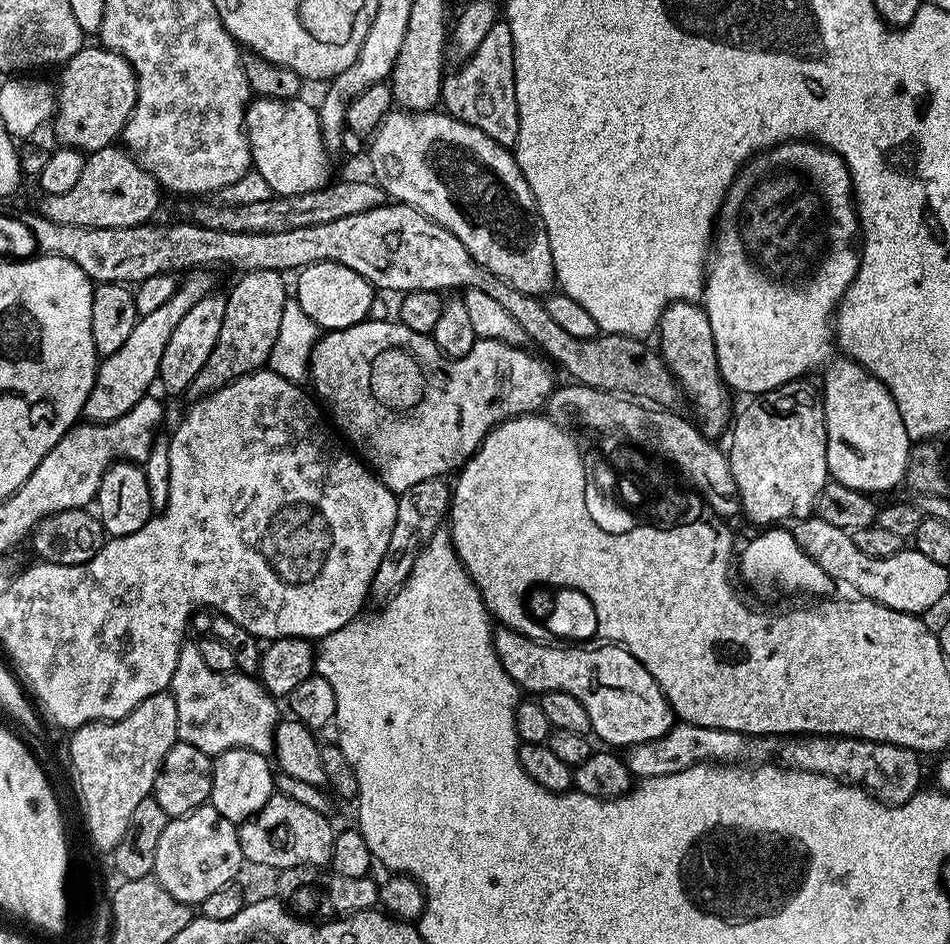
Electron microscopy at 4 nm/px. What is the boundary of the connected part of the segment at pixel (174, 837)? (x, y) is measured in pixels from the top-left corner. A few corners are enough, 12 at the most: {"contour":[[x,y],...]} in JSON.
{"contour":[[211,802],[168,821],[154,875],[199,906],[237,879],[240,829]]}

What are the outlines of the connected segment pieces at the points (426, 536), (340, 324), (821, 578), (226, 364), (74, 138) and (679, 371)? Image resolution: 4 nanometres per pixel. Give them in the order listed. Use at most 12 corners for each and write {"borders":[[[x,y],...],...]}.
{"borders":[[[426,478],[397,495],[390,546],[372,579],[391,600],[442,527],[453,485]],[[350,266],[299,269],[294,298],[317,329],[369,319],[374,289]],[[784,526],[763,529],[738,556],[758,586],[828,598],[836,582]],[[274,270],[226,292],[218,342],[193,397],[268,364],[290,298]],[[80,48],[59,69],[57,145],[85,154],[121,139],[136,72]],[[674,302],[658,325],[660,357],[696,407],[700,431],[729,427],[708,313]]]}

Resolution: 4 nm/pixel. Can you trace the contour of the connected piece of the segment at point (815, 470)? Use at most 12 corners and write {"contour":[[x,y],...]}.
{"contour":[[765,392],[726,448],[760,526],[813,515],[830,479],[823,403]]}

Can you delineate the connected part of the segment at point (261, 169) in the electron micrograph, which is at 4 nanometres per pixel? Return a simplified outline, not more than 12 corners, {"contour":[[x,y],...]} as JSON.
{"contour":[[304,98],[249,103],[252,167],[277,197],[329,183]]}

